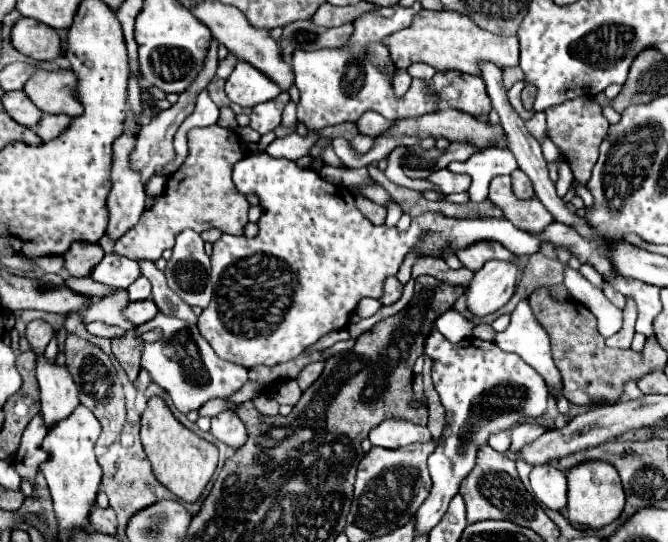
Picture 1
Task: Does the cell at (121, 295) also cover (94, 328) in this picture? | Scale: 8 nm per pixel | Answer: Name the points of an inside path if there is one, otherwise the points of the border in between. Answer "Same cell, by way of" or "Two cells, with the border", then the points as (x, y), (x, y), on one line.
Two cells, with the border (87, 325), (95, 321), (100, 321), (104, 322), (104, 324), (119, 326), (121, 329), (124, 329), (126, 331)

